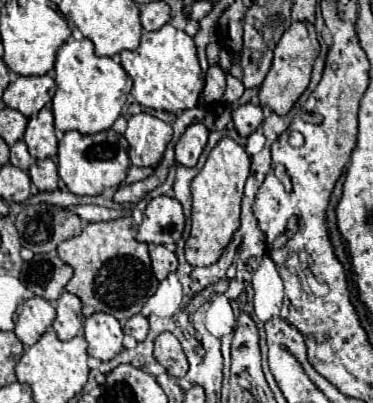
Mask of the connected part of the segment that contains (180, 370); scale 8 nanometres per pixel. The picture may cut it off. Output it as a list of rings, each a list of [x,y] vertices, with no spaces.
[[[160,333],[154,341],[154,357],[160,365],[166,367],[168,375],[172,377],[184,377],[188,371],[186,355],[178,343],[178,339],[172,333]]]

